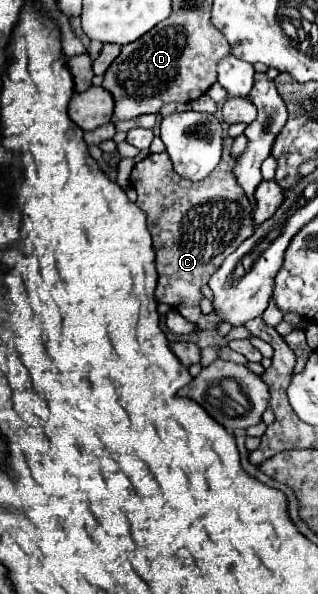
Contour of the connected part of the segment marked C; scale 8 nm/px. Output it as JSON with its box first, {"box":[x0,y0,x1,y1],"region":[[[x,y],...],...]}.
{"box":[130,138,256,308],"region":[[[224,138],[220,164],[200,182],[180,178],[166,152],[148,154],[132,168],[130,184],[138,192],[136,204],[146,212],[148,230],[154,240],[158,270],[156,300],[170,304],[172,308],[202,300],[202,286],[208,284],[224,258],[254,234],[256,224],[252,218],[252,204],[234,178],[238,158],[230,152],[232,142],[234,138]]]}

